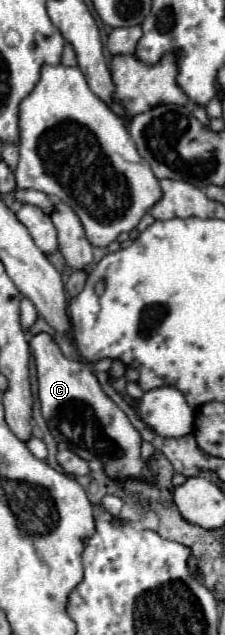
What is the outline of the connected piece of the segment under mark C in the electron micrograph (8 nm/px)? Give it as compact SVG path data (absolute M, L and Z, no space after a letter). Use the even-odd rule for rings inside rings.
M46 332L30 338L30 350L36 360L38 398L42 416L58 444L68 444L80 458L100 458L110 478L148 478L150 472L140 458L142 438L128 416L102 392L92 368L80 360L66 358L54 338Z

